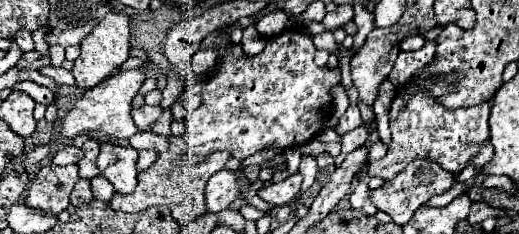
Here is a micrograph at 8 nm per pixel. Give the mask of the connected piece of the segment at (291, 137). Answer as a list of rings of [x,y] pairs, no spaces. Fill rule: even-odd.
[[[298,22],[290,24],[284,28],[280,34],[272,36],[266,42],[266,48],[256,54],[254,58],[248,58],[242,50],[242,44],[234,44],[226,36],[226,28],[218,28],[210,32],[202,42],[202,50],[216,48],[218,52],[218,62],[212,68],[208,80],[204,82],[202,88],[202,104],[194,112],[188,114],[186,118],[186,152],[190,156],[204,158],[214,150],[228,150],[232,158],[244,160],[260,150],[268,148],[298,148],[314,140],[324,124],[330,118],[332,110],[332,88],[340,84],[340,66],[328,68],[328,66],[316,66],[314,64],[314,42],[306,30],[306,26],[300,26]]]

